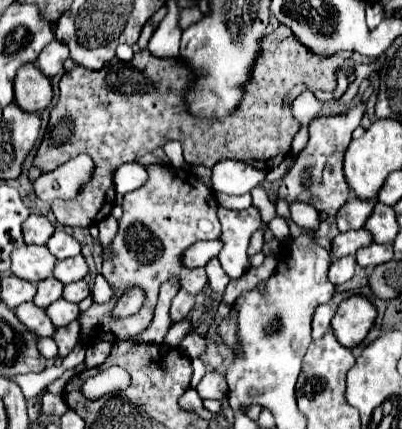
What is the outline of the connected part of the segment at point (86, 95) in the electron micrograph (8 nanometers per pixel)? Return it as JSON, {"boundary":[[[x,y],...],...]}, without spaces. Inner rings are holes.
{"boundary":[[[280,25],[274,33],[262,39],[262,53],[256,59],[252,79],[246,85],[242,107],[226,119],[198,119],[186,111],[184,93],[194,75],[180,59],[158,59],[146,49],[138,51],[130,63],[112,59],[100,71],[74,67],[60,79],[60,97],[50,111],[46,139],[40,143],[34,167],[40,171],[54,171],[68,159],[90,153],[96,163],[96,173],[80,190],[75,200],[56,199],[51,210],[58,223],[72,227],[88,227],[100,223],[110,215],[116,199],[112,173],[118,165],[136,161],[166,143],[166,129],[170,141],[178,139],[184,149],[184,159],[190,165],[212,167],[224,159],[236,159],[260,169],[274,169],[288,155],[300,123],[292,119],[290,109],[282,109],[284,95],[296,85],[306,83],[312,91],[334,91],[336,69],[350,59],[350,51],[342,51],[332,59],[310,55],[292,31]],[[178,105],[178,109],[176,109]]]}

